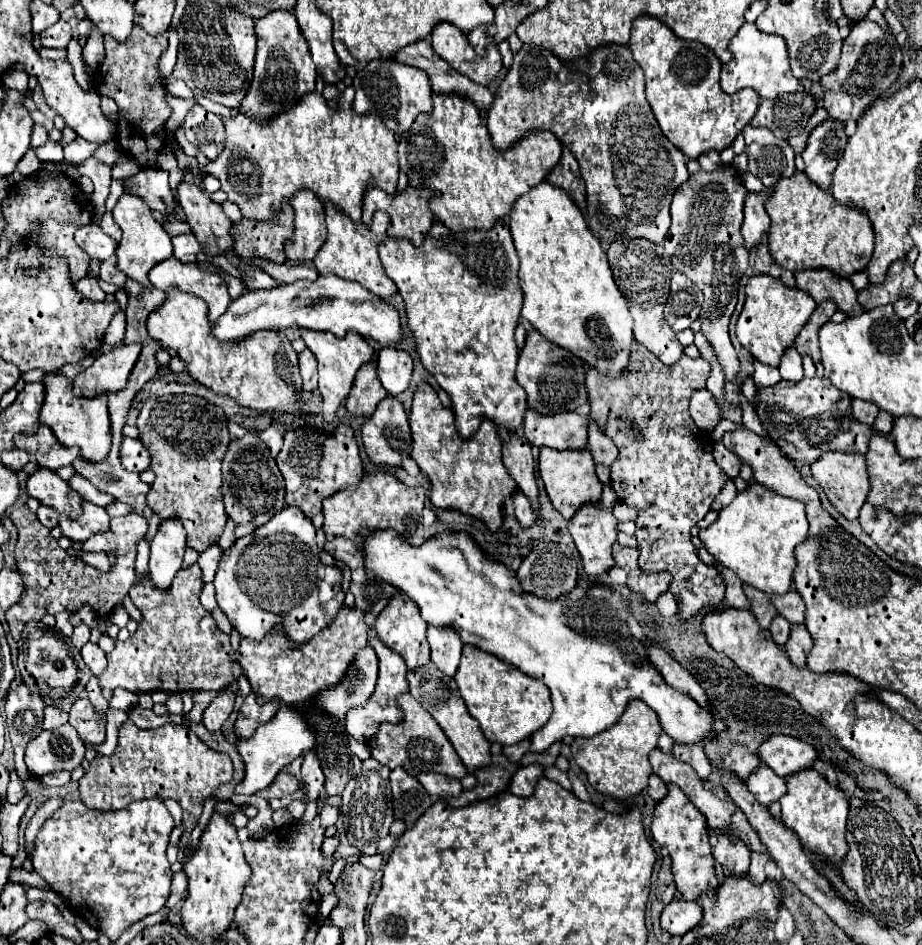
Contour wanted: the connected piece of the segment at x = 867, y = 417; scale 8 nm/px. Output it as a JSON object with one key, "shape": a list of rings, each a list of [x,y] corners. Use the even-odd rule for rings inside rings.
{"shape":[[[852,399],[852,415],[856,421],[872,425],[876,415],[878,415],[878,409],[872,407],[872,403],[866,403],[862,399]]]}

